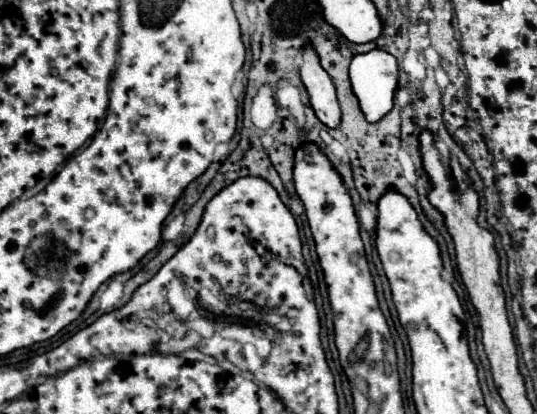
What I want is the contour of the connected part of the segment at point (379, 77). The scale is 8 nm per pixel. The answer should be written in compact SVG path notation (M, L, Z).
M380 49L358 55L350 63L352 89L370 123L382 119L392 109L394 91L398 85L396 59Z

